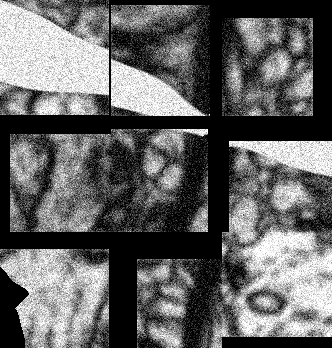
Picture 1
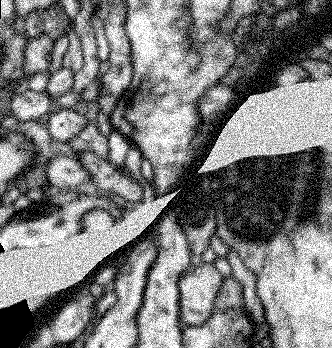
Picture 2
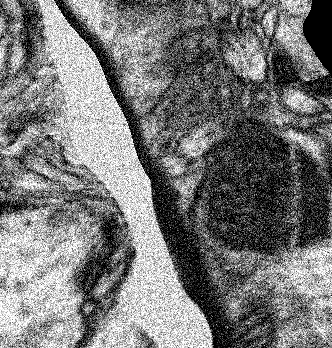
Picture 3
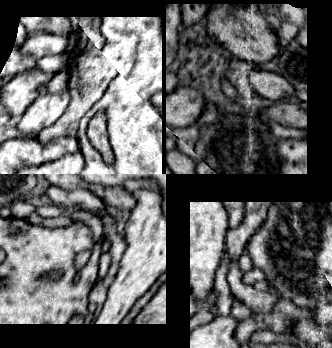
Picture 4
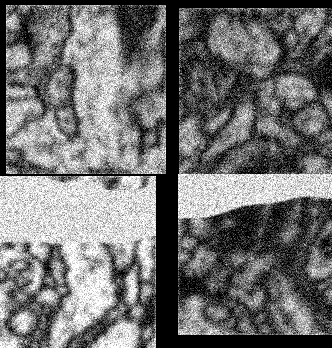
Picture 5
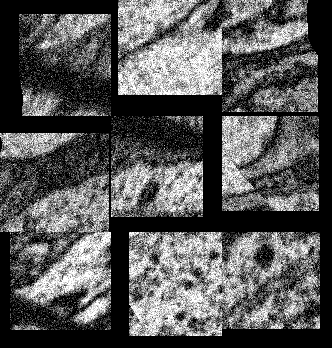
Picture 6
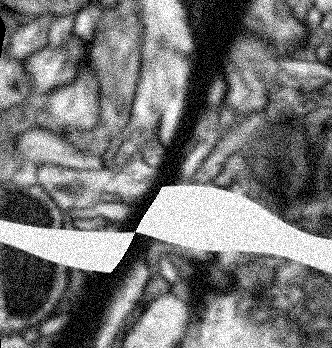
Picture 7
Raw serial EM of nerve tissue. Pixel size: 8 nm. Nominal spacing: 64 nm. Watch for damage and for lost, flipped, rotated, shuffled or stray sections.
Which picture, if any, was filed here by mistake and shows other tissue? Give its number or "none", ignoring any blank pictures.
6

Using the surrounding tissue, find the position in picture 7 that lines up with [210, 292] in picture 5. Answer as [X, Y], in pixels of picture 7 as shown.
[243, 295]

